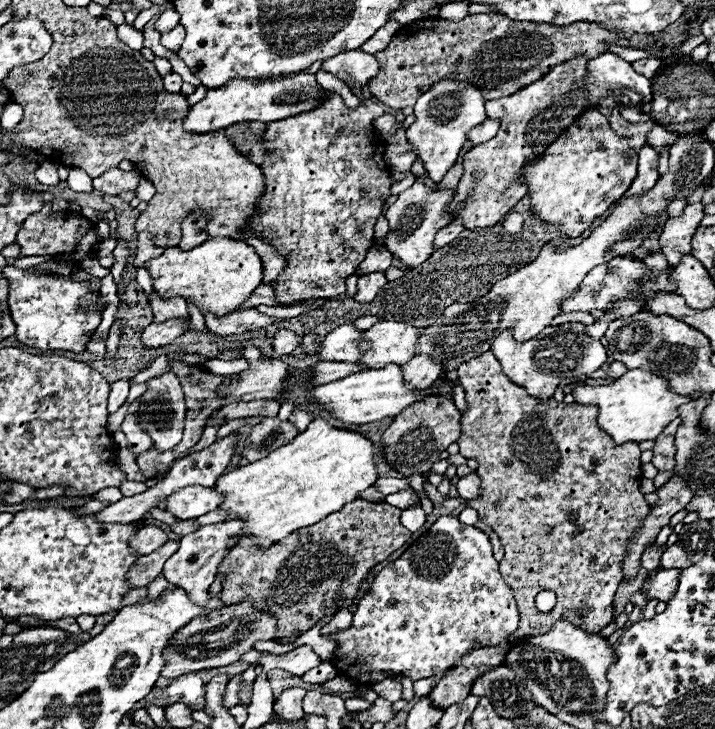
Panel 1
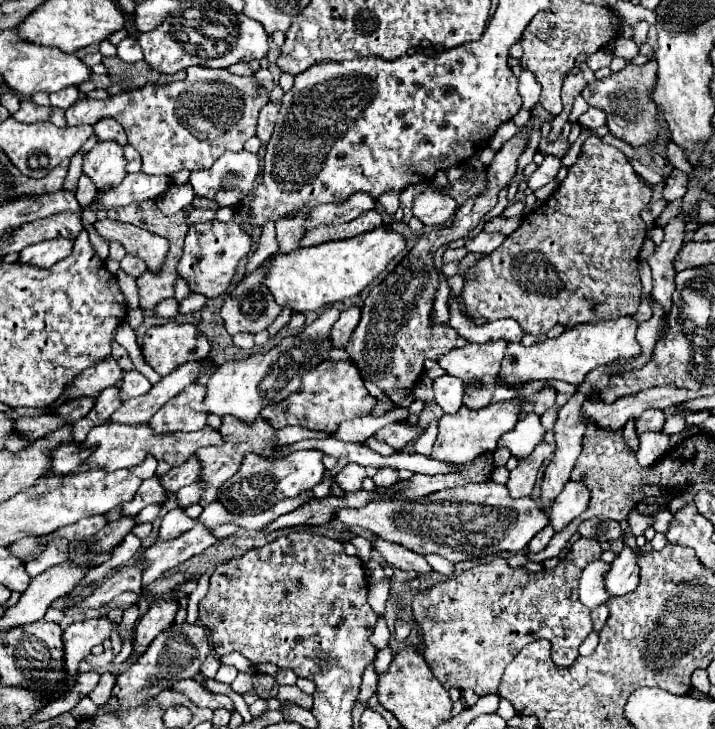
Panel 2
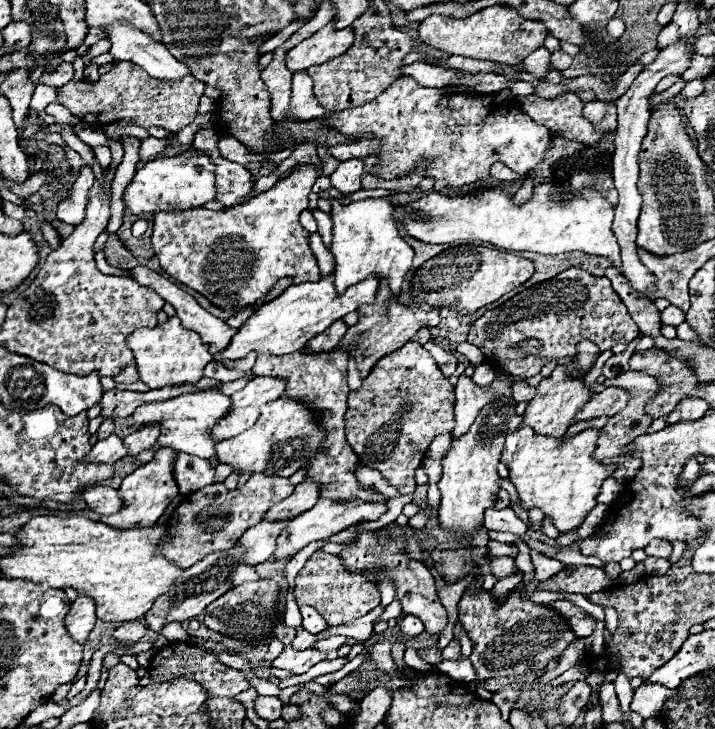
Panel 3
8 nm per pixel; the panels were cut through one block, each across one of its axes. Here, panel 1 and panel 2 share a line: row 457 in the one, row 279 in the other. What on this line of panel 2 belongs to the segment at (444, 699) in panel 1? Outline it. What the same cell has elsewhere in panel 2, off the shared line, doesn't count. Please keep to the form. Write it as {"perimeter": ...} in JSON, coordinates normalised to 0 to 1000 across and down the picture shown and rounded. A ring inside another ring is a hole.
{"perimeter":[[[822,187],[814,198],[806,225],[794,230],[794,241],[778,263],[747,291],[736,294],[727,313],[716,318],[705,335],[671,354],[652,370],[646,409],[657,439],[719,436],[736,458],[764,458],[775,444],[806,447],[814,442],[853,439],[884,431],[895,420],[892,346],[903,324],[903,307],[895,291],[906,283],[912,258],[892,244],[876,214],[845,198],[836,187]]]}

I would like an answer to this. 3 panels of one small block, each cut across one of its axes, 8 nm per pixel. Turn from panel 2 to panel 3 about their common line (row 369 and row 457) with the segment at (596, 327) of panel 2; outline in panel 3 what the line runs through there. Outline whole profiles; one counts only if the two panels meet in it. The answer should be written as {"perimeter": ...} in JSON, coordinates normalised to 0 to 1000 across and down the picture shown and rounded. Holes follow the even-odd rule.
{"perimeter":[[[727,587],[719,595],[708,598],[708,615],[702,620],[702,634],[713,647],[713,661],[722,667],[730,694],[738,700],[744,694],[758,697],[780,724],[780,730],[806,727],[820,705],[834,694],[834,680],[839,667],[856,647],[862,636],[842,636],[828,628],[834,604],[839,601],[836,587],[820,587],[800,601],[772,601],[755,598],[744,587]]]}

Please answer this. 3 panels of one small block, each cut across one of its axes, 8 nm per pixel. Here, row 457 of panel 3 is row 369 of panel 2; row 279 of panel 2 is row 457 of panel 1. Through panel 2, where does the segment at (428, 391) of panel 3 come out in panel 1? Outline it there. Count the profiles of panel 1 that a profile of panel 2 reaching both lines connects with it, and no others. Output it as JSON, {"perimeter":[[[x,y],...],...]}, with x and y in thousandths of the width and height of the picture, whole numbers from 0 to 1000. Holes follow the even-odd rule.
{"perimeter":[[[601,543],[599,549],[587,549],[587,554],[576,554],[576,560],[568,560],[559,571],[554,571],[534,598],[540,634],[565,653],[601,647],[604,636],[615,631],[615,620],[641,604],[643,571],[646,568],[632,549],[615,549],[613,543]]]}

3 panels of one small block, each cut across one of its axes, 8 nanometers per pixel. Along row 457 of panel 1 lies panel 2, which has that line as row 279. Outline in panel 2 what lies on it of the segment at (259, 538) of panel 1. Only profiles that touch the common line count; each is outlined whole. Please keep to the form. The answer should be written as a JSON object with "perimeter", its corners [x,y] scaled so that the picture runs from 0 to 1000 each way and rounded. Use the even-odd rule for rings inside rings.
{"perimeter":[[[534,307],[523,318],[509,318],[498,326],[456,332],[448,337],[420,340],[417,346],[386,351],[383,362],[372,373],[369,390],[392,420],[406,420],[411,428],[448,425],[456,417],[503,403],[565,340],[568,324]]]}

